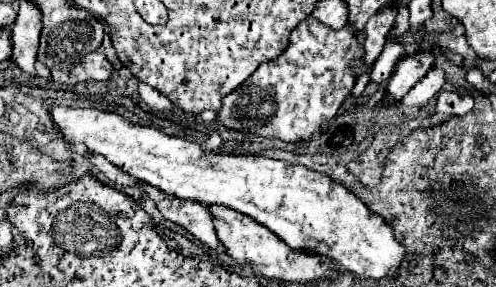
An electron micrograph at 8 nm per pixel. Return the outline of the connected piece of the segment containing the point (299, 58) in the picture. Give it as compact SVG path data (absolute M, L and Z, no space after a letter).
M310 16L292 30L290 44L278 58L260 64L240 88L224 96L218 120L228 128L266 138L280 138L284 142L306 140L324 122L332 120L350 96L356 84L352 64L362 60L362 56L364 46L358 44L356 32L348 24L342 30L332 30Z

